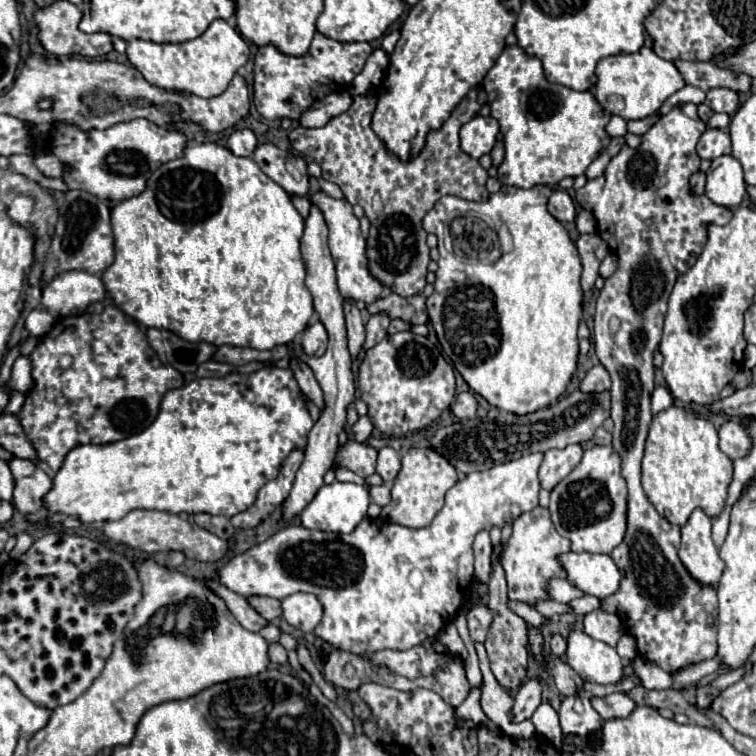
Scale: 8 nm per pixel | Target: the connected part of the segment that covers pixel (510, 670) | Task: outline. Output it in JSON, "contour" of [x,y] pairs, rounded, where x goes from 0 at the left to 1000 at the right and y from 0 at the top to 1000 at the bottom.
{"contour":[[[657,722],[652,728],[652,754],[649,754],[649,767],[647,767],[647,788],[644,788],[644,802],[652,807],[652,825],[647,831],[642,857],[649,873],[649,889],[655,892],[657,902],[671,910],[671,913],[684,913],[697,892],[697,825],[692,817],[687,817],[681,810],[676,810],[671,799],[671,770],[668,770],[668,757],[663,746],[657,743],[660,728],[665,722]]]}

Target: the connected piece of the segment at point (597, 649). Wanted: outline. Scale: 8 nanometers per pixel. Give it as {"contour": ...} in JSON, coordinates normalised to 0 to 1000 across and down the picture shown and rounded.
{"contour":[[[774,836],[750,841],[750,878],[774,899],[787,905],[819,905],[824,899],[824,873],[800,849],[784,847]]]}

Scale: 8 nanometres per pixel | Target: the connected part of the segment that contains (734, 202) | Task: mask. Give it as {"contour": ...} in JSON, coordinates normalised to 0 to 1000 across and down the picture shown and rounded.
{"contour":[[[951,206],[935,225],[935,262],[956,275],[972,275],[988,257],[980,217],[970,206]]]}

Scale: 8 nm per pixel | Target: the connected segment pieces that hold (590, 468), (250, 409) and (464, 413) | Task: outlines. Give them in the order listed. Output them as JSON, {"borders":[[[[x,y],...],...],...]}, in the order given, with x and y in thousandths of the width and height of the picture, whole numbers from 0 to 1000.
{"borders":[[[[811,590],[774,595],[766,616],[729,651],[729,688],[737,704],[755,714],[758,730],[808,733],[829,704],[829,640],[821,630],[821,603]]],[[[351,484],[332,495],[306,492],[295,500],[258,500],[255,505],[221,519],[205,558],[184,574],[139,590],[102,590],[70,632],[70,646],[60,656],[67,677],[99,683],[107,690],[160,688],[181,672],[208,672],[218,677],[274,677],[311,683],[324,677],[340,659],[340,651],[369,630],[374,608],[388,595],[403,595],[406,574],[414,566],[403,526],[388,497],[388,489]]],[[[610,519],[610,521],[602,526],[602,532],[597,534],[597,542],[599,542],[599,548],[602,548],[604,553],[610,553],[610,556],[626,553],[628,545],[631,545],[631,529],[628,529],[626,521],[620,521],[620,519]]]]}

